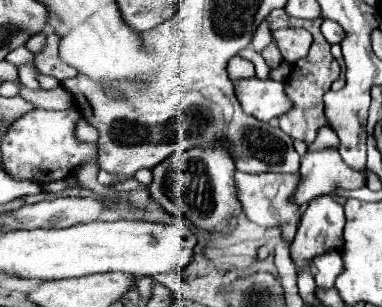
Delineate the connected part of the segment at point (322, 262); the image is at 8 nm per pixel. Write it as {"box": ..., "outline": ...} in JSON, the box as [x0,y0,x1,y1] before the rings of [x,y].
{"box":[314,254,344,288],"outline":[[[326,254],[326,256],[320,256],[316,262],[314,262],[314,278],[316,278],[316,284],[322,286],[322,288],[330,288],[334,284],[334,280],[338,278],[338,274],[344,270],[342,266],[342,256],[340,254]]]}

